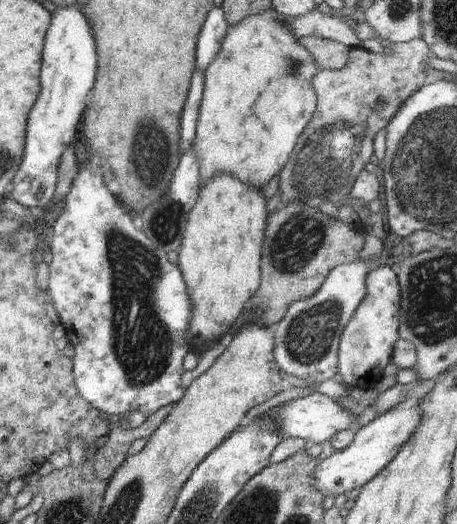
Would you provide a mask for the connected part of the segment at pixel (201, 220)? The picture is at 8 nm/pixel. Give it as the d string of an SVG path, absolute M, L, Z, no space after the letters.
M215 173L208 181L200 183L199 198L187 215L181 251L177 255L177 267L187 285L191 299L191 323L187 329L191 351L207 351L229 332L239 315L257 293L260 285L260 262L263 237L267 225L267 201L263 189L255 189L229 173Z

